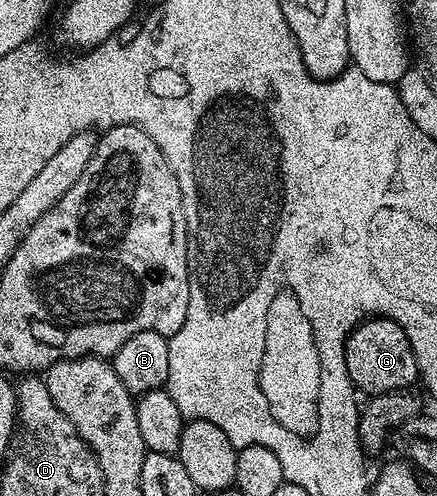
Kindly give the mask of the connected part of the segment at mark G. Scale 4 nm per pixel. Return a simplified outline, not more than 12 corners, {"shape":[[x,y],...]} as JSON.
{"shape":[[370,318],[345,340],[354,389],[409,390],[411,342],[394,320]]}

